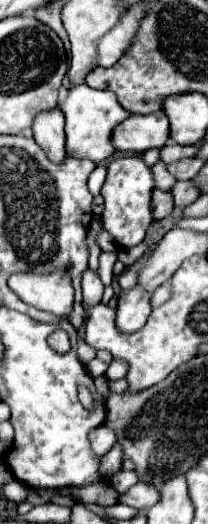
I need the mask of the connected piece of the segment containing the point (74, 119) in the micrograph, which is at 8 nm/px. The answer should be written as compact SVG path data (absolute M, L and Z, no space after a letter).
M87 84L73 86L67 100L61 104L61 110L67 118L67 154L73 158L89 158L93 162L103 162L115 152L111 144L111 134L117 124L131 116L127 110L123 110L111 90L93 90Z

